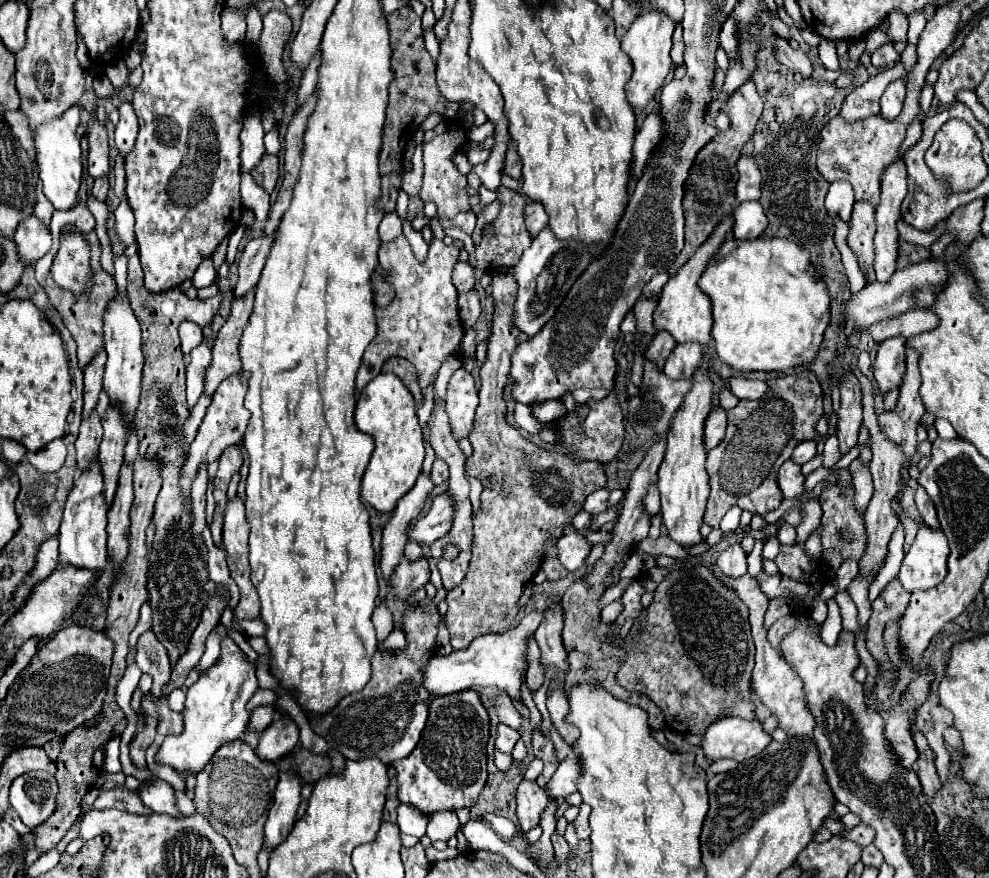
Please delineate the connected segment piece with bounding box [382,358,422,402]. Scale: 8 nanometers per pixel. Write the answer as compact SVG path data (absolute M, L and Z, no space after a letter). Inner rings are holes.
M390 358L390 360L386 360L382 372L394 372L408 386L408 390L414 396L414 400L416 402L422 400L420 386L418 386L418 380L416 380L416 370L412 368L412 364L408 360L404 360L404 358Z

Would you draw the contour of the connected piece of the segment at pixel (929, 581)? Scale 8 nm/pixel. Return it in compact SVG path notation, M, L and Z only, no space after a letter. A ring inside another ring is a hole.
M922 524L898 572L904 588L912 592L938 586L946 578L948 554L948 538L942 534L942 530L934 530Z

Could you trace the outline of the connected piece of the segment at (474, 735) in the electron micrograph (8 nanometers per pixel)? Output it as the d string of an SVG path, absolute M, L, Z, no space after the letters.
M464 690L434 698L422 738L414 752L392 762L398 782L398 798L424 814L440 810L472 808L486 786L486 744L490 738L490 718L480 694Z

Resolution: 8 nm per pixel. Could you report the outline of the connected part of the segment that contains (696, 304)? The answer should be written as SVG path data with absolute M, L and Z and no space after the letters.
M732 218L724 220L716 232L712 232L712 236L706 240L704 248L698 248L698 252L688 260L688 264L684 264L676 276L672 276L660 296L658 296L658 304L656 304L656 312L654 312L654 328L656 332L666 330L668 334L672 334L672 338L676 340L676 344L686 344L686 342L698 342L702 346L708 346L712 336L710 336L710 328L712 328L712 306L708 296L698 288L698 278L704 272L708 260L712 258L712 254L720 248L720 244L724 242L726 232L732 230Z

